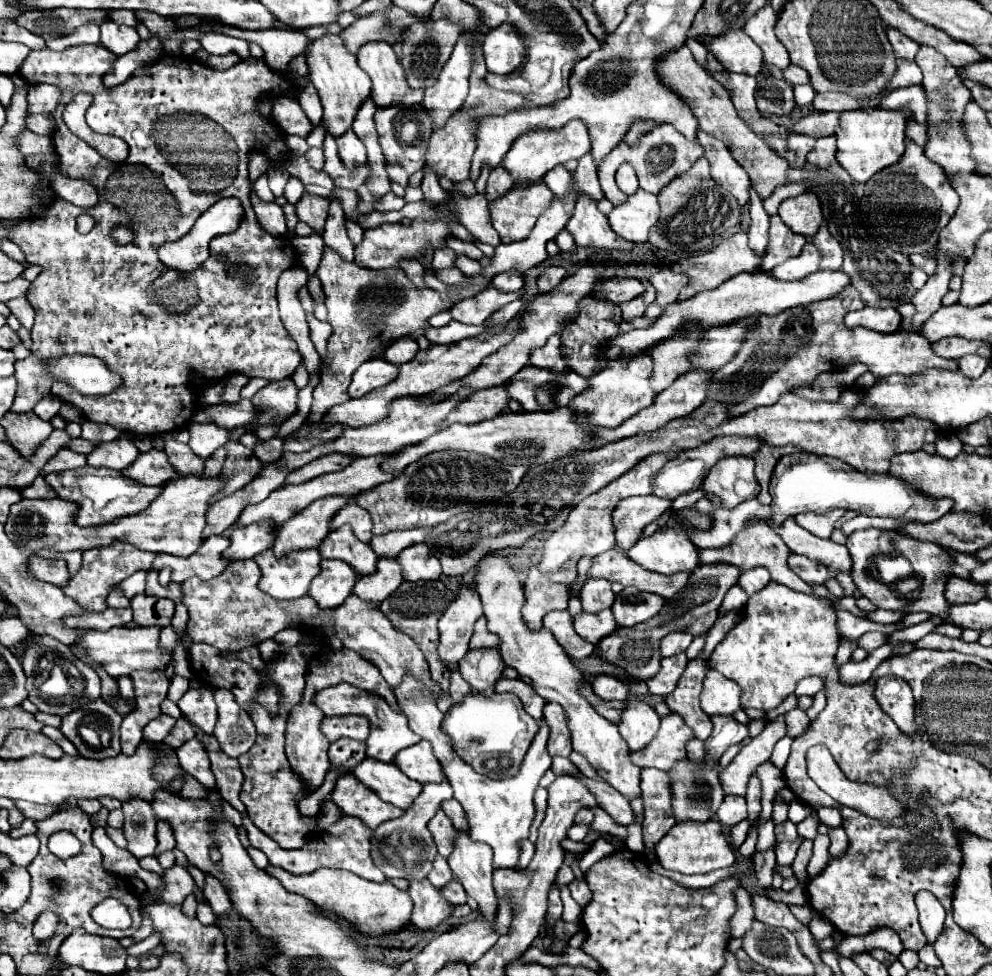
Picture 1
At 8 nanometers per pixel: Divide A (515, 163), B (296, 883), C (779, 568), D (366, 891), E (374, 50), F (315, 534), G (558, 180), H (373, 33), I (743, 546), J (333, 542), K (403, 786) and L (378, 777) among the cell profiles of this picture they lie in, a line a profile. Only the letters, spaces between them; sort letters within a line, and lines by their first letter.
A
B D
C I
E
F
G
H
J
K L

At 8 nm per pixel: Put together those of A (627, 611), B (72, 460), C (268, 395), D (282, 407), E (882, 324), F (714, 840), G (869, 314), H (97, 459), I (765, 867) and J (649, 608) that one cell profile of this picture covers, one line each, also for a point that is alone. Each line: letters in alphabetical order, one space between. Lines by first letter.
A J
B
C D
E G
F
H
I

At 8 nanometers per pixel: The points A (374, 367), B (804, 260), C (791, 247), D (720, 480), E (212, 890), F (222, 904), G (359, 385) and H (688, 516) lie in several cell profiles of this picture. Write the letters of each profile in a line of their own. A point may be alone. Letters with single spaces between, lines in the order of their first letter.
A G
B
C
D
E F
H

